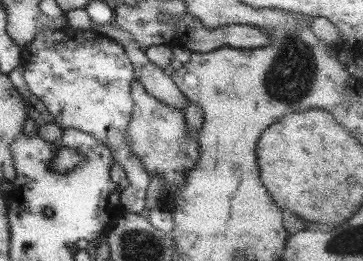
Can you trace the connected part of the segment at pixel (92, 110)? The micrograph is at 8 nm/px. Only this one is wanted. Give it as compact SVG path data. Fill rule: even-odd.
M64 26L61 29L43 27L33 35L20 51L20 66L23 69L23 78L28 91L36 96L47 112L54 118L53 122L61 129L81 130L95 141L107 147L110 151L112 163L117 163L125 173L129 186L120 191L118 200L120 207L127 212L144 215L145 198L149 175L145 172L143 164L135 154L131 154L131 148L125 142L125 129L129 123L132 111L132 98L130 97L130 82L135 80L134 68L121 45L107 38L99 32L82 31Z

